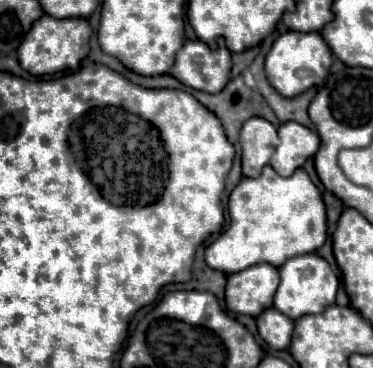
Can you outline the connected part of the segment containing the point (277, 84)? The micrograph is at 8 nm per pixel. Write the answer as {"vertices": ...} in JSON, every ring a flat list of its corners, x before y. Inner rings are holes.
{"vertices":[[286,32,278,36,266,56,266,76,268,82,282,96,298,96,310,86,320,86,332,64,332,52,318,32]]}

